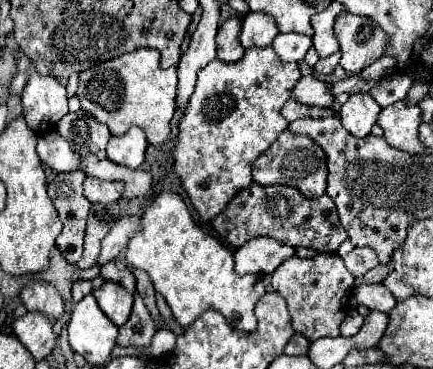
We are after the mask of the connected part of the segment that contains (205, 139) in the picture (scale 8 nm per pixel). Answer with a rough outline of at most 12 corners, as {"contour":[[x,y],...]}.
{"contour":[[274,48],[198,72],[168,160],[202,222],[252,184],[300,78]]}

